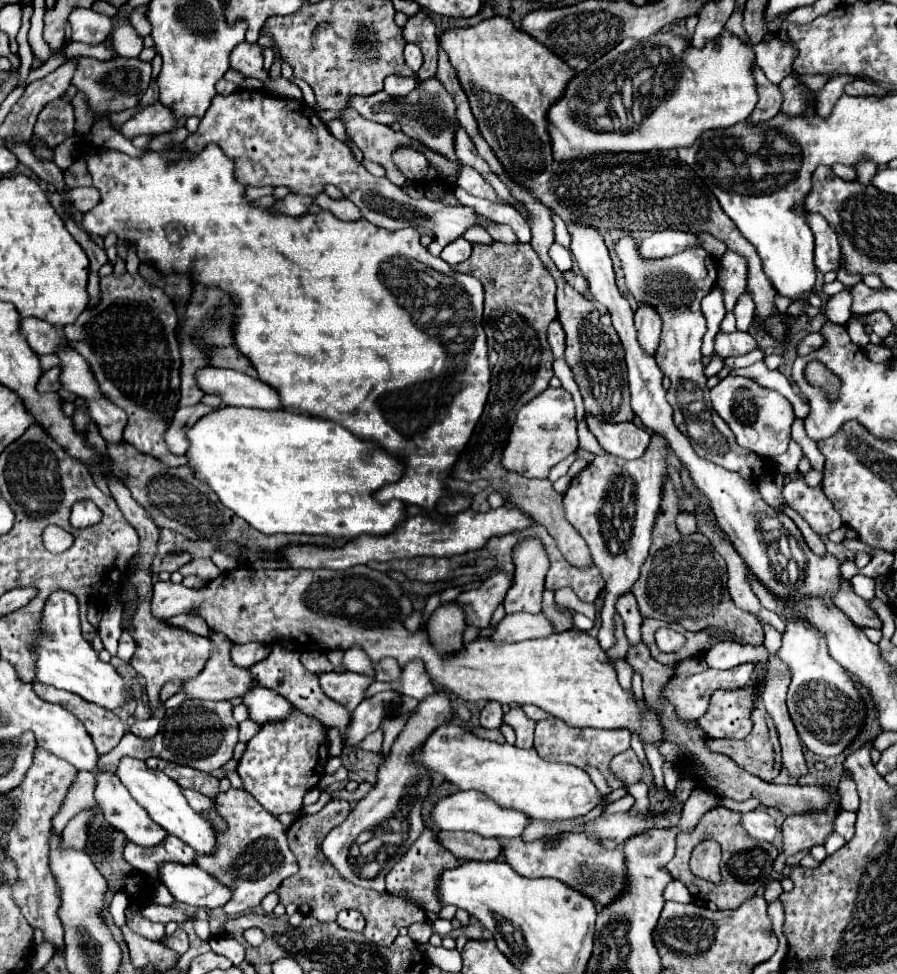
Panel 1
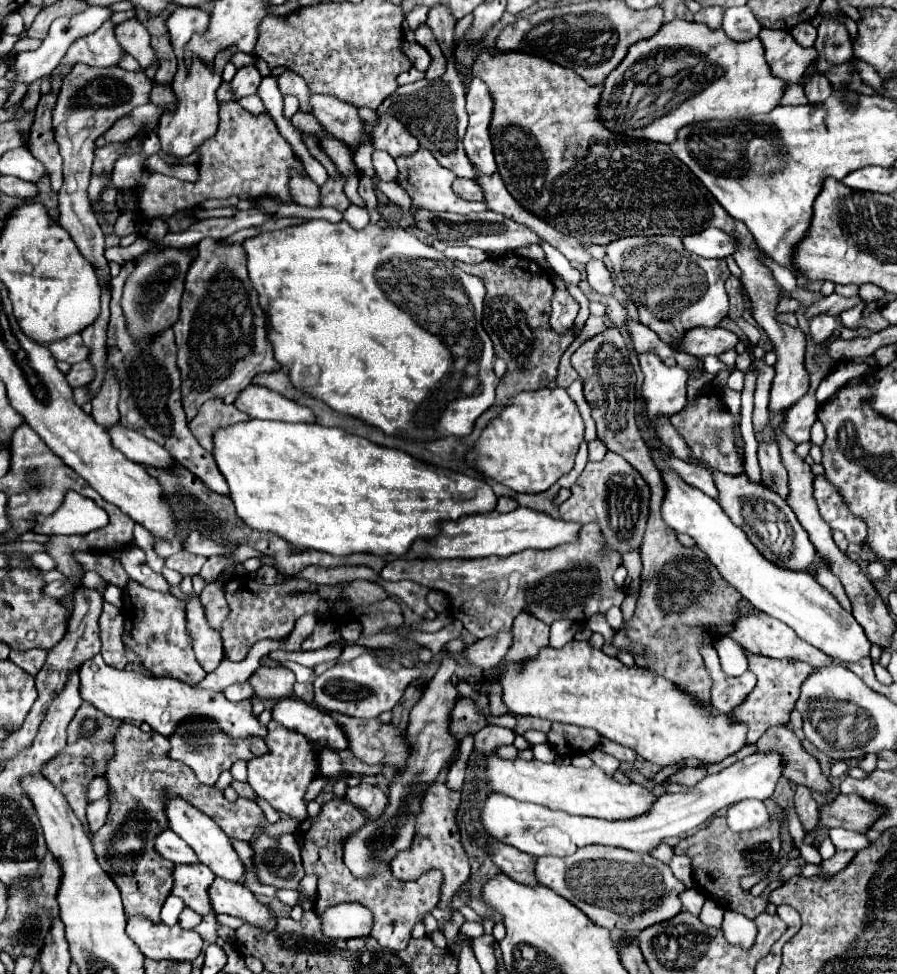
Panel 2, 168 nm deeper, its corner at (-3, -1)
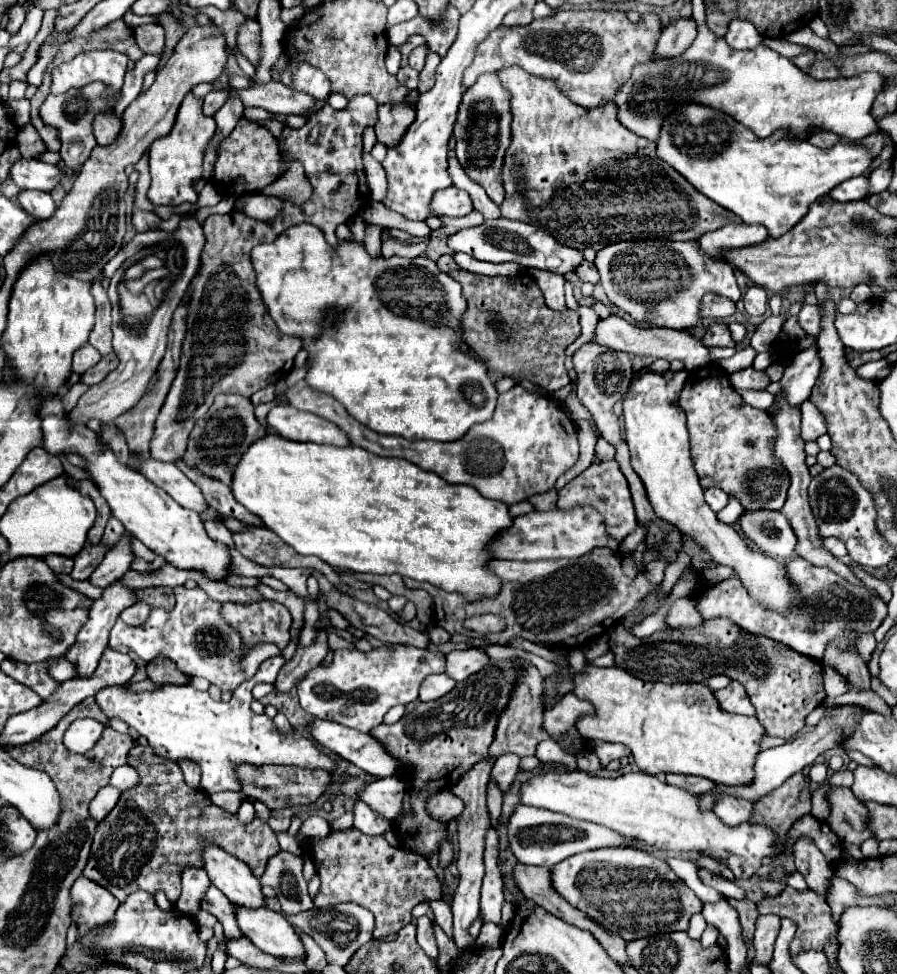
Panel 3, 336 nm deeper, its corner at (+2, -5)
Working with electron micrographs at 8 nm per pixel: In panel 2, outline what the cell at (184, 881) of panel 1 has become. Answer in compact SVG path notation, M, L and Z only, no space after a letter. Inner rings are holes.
M215 877L209 887L209 899L215 913L237 915L243 921L261 929L273 929L275 917L269 905L263 905L243 883L229 883L229 879Z

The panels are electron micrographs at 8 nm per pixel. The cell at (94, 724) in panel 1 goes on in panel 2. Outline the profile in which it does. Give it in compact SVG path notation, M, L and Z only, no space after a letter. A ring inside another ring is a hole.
M121 723L113 739L113 747L115 753L107 763L107 781L109 789L113 791L113 805L107 815L107 823L91 835L91 841L101 867L111 875L121 891L127 917L145 915L151 923L159 923L159 911L173 887L173 863L163 859L153 847L153 837L161 831L161 827L167 827L161 805L163 791L177 793L199 811L205 811L233 839L249 841L251 837L255 837L257 827L261 827L271 837L279 837L281 833L293 833L299 825L297 819L285 817L281 817L275 825L269 823L263 811L251 799L239 797L235 803L229 803L215 785L209 787L199 783L199 779L187 765L169 759L169 739L157 735L155 731L143 733L131 723Z

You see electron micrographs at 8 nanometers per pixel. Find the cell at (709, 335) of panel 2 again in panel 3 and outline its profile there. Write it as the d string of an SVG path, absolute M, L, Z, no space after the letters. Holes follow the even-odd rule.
M610 315L606 319L600 319L590 341L604 345L604 347L610 347L610 349L616 349L616 351L634 353L634 355L640 355L640 357L656 357L656 359L662 357L662 359L668 359L668 361L682 359L686 363L688 371L706 367L710 363L708 361L708 349L692 333L684 333L684 331L676 331L676 329L662 329L662 327L638 327L638 325L624 321L618 315Z

